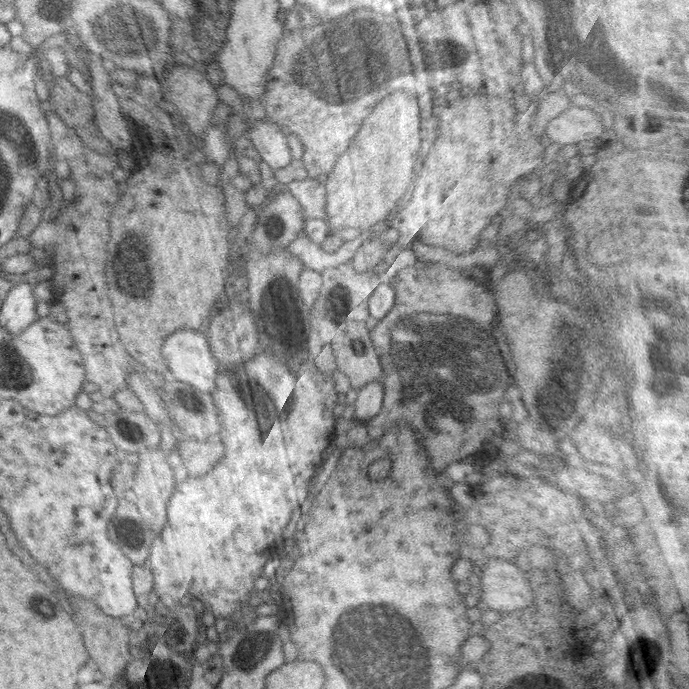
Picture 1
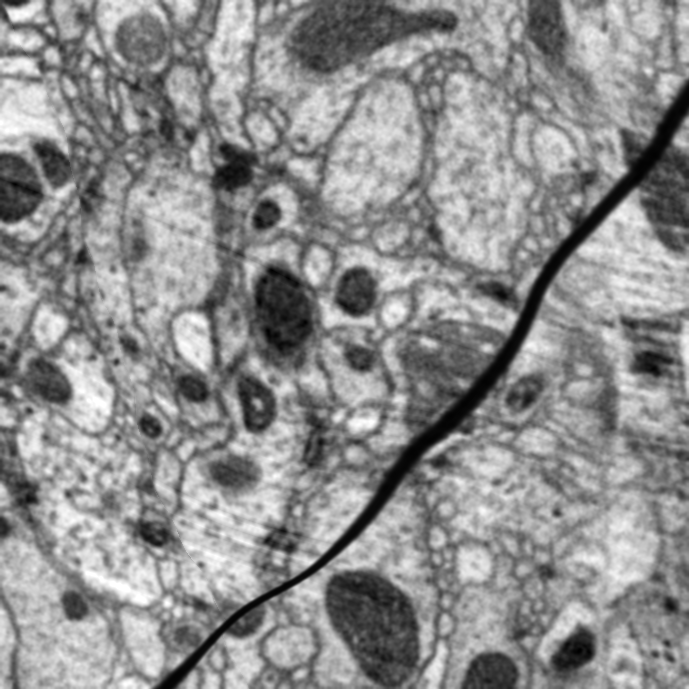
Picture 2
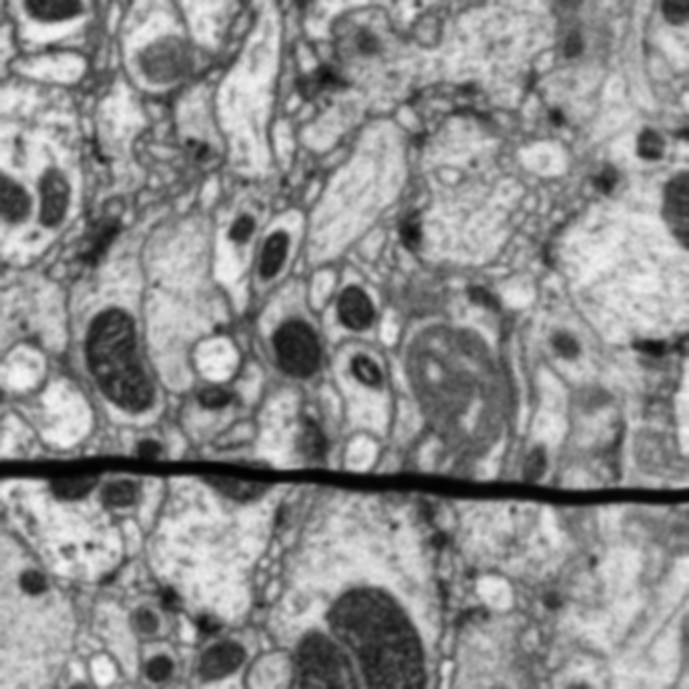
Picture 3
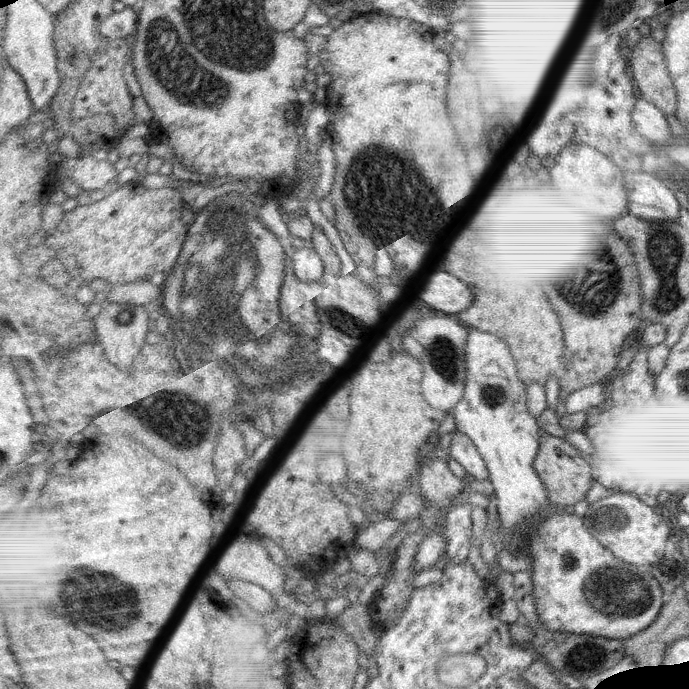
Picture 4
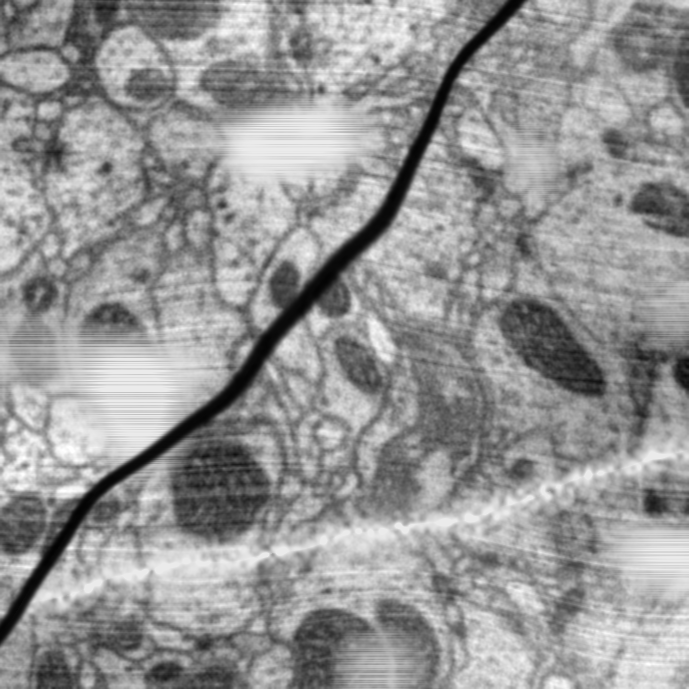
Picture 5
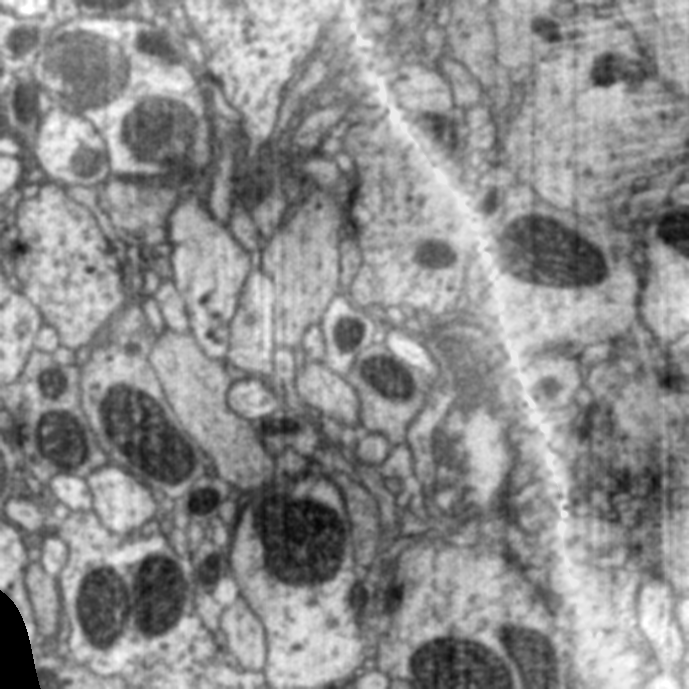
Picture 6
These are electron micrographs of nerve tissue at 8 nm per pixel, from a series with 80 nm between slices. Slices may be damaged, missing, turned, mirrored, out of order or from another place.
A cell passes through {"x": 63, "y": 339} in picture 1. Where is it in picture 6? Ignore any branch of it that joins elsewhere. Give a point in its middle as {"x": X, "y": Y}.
{"x": 122, "y": 504}

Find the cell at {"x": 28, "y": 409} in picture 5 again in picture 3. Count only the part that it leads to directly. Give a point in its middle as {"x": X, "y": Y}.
{"x": 23, "y": 371}

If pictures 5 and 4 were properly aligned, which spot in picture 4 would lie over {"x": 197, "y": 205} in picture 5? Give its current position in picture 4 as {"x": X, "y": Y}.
{"x": 538, "y": 410}

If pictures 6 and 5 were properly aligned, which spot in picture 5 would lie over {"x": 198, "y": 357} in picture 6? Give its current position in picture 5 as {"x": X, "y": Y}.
{"x": 214, "y": 301}

